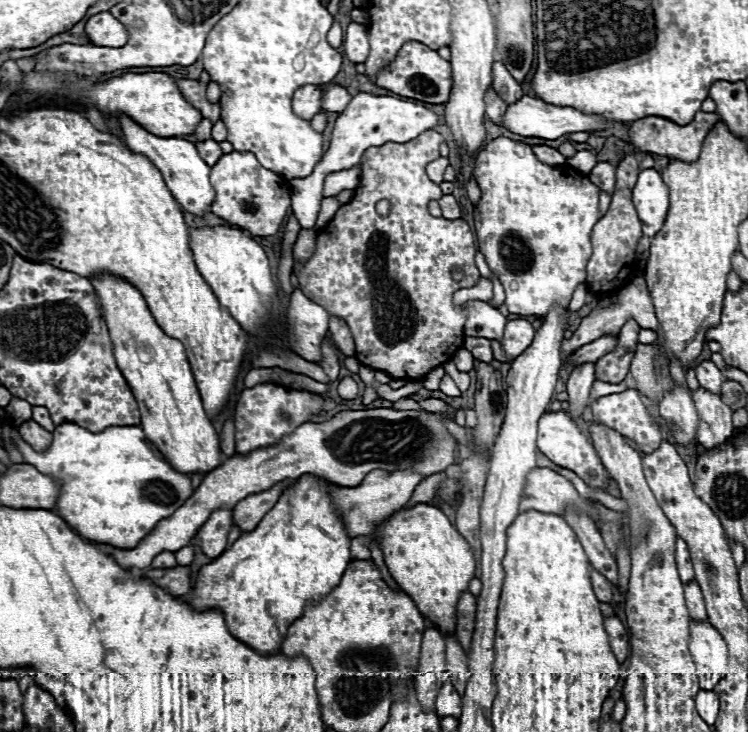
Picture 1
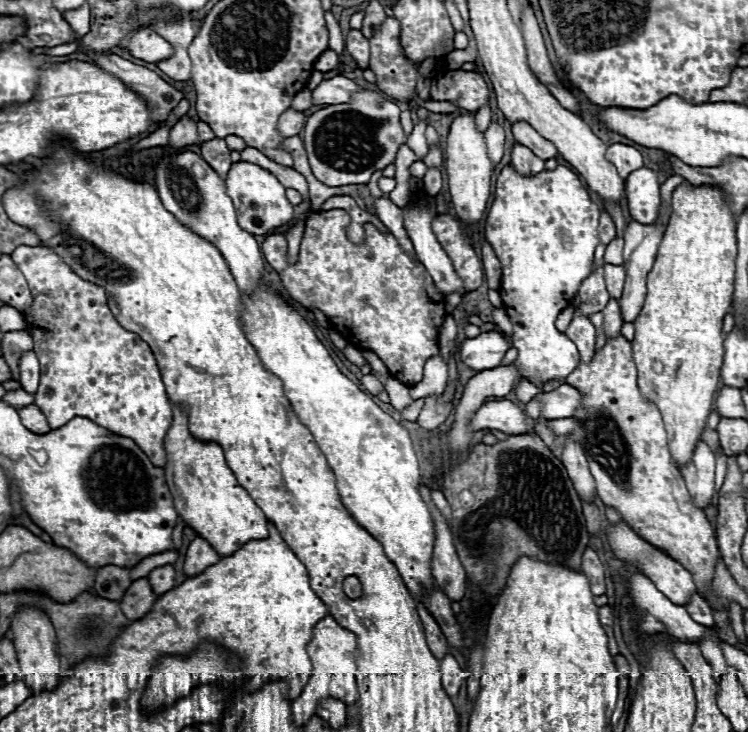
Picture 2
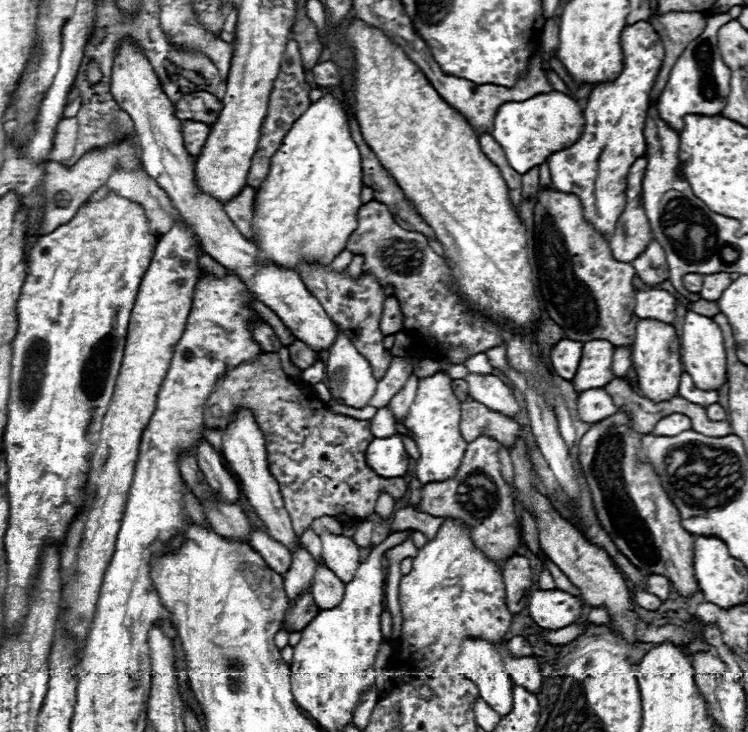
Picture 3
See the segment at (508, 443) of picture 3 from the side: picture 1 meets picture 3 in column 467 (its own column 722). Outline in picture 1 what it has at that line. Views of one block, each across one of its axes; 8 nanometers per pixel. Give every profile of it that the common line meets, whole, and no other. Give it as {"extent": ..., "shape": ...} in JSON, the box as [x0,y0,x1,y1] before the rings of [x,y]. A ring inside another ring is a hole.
{"extent":[692,388,732,448],"shape":[[[704,388],[692,392],[696,410],[698,410],[698,430],[696,442],[704,448],[714,448],[720,442],[726,442],[732,436],[732,410],[720,400],[718,394],[712,394]]]}

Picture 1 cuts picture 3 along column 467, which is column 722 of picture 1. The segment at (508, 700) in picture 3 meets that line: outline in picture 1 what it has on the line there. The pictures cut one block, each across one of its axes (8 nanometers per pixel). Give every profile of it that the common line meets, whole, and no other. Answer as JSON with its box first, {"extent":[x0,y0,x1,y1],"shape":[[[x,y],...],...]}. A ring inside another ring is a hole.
{"extent":[690,620,726,690],"shape":[[[690,620],[690,654],[698,670],[700,688],[712,690],[726,674],[726,644],[718,630],[706,620]]]}

